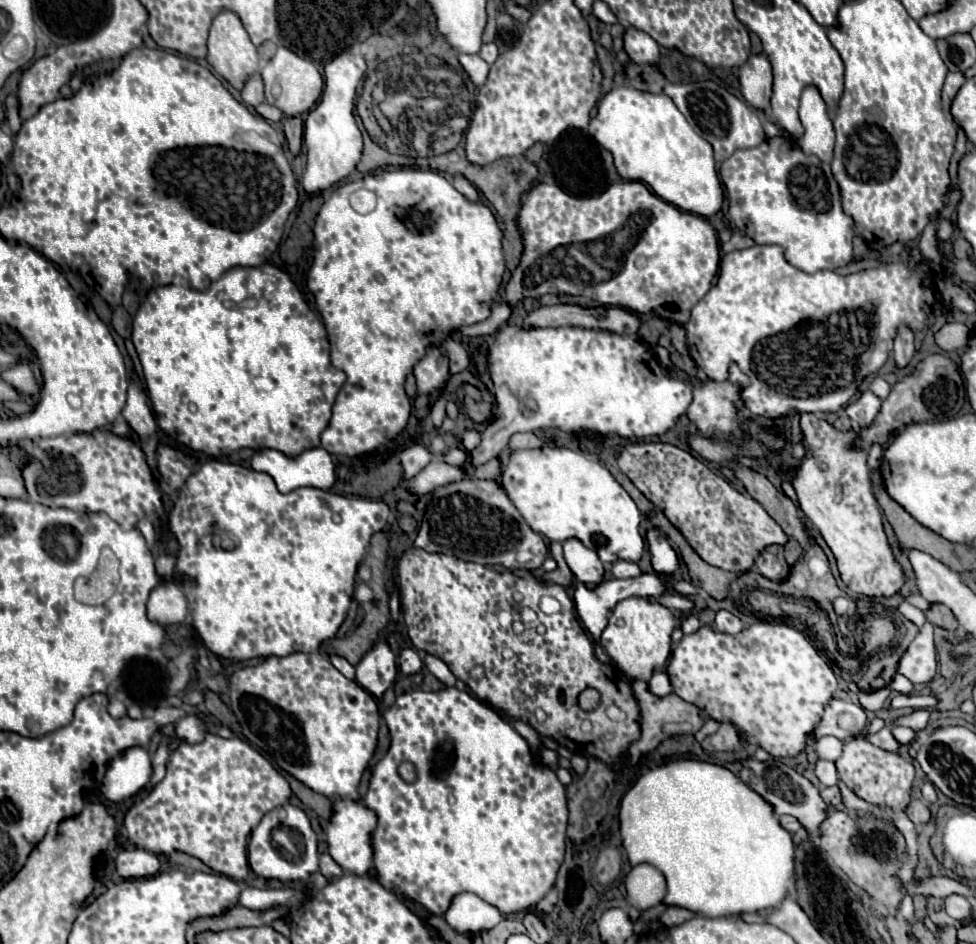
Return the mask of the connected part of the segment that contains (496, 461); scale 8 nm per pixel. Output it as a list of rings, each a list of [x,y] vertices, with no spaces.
[[[492,458],[486,464],[480,464],[474,472],[472,478],[480,478],[480,480],[496,480],[500,476],[500,458]]]

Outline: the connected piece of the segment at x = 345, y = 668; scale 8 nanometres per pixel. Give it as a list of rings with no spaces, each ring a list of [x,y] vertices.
[[[332,654],[330,656],[330,662],[346,676],[346,678],[350,678],[350,680],[354,680],[354,666],[346,660],[346,658],[342,658],[342,656],[336,656],[336,654]]]

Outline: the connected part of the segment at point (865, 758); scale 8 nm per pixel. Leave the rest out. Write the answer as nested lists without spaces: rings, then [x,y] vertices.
[[[854,738],[844,743],[843,753],[835,762],[838,777],[866,802],[886,804],[894,810],[904,810],[910,802],[910,788],[914,780],[914,766],[898,754],[876,748],[867,739]]]

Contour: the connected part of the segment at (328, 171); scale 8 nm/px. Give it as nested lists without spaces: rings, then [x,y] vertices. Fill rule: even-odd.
[[[358,52],[338,54],[332,62],[324,66],[324,94],[314,110],[306,114],[304,122],[304,142],[306,142],[306,172],[302,176],[302,186],[308,194],[318,194],[332,188],[336,182],[348,178],[356,172],[356,164],[362,154],[362,132],[352,116],[354,98],[360,80],[364,78],[366,62]]]

